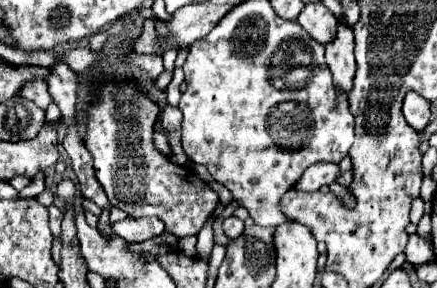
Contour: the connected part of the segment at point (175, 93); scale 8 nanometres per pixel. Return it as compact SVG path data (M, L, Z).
M175 68L175 76L173 76L171 84L167 86L167 102L171 106L177 106L179 104L179 98L181 98L179 86L181 86L181 82L183 82L183 70L181 68Z

